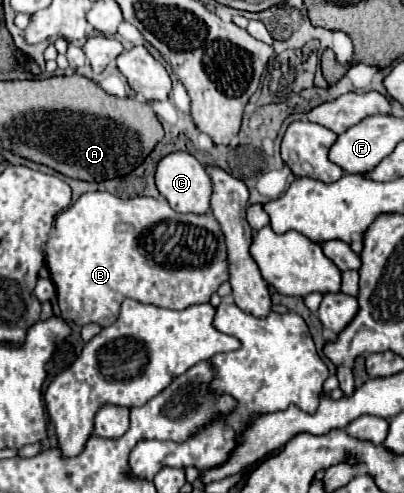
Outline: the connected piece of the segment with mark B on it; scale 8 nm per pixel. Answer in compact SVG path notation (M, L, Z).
M86 192L62 214L58 214L54 234L48 238L44 252L52 282L56 286L60 314L64 320L80 326L90 322L100 326L114 324L124 298L174 310L202 304L210 300L222 282L230 280L228 250L218 220L210 212L174 212L164 198L118 198L110 192Z

